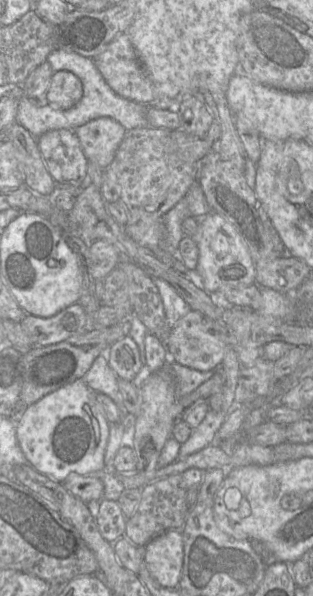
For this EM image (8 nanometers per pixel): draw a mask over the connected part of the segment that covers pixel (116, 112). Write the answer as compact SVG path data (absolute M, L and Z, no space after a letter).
M55 50L47 56L46 61L50 64L54 72L66 70L76 75L81 81L83 94L80 101L69 109L59 109L44 101L21 97L21 99L19 99L16 121L36 138L50 130L75 130L89 121L100 117L108 117L117 121L126 131L146 127L148 126L146 113L149 106L175 111L179 108L181 102L181 100L159 99L157 102L144 105L124 99L118 96L111 87L107 85L91 58L74 52Z

